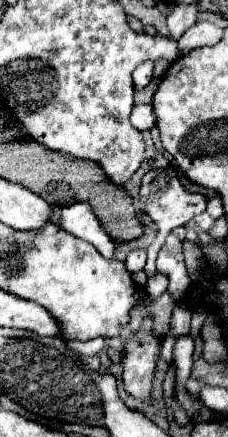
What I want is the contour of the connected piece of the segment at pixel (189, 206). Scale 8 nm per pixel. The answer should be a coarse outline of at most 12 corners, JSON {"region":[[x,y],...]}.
{"region":[[156,168],[142,178],[140,210],[158,224],[148,258],[176,226],[206,210],[178,174]]}

